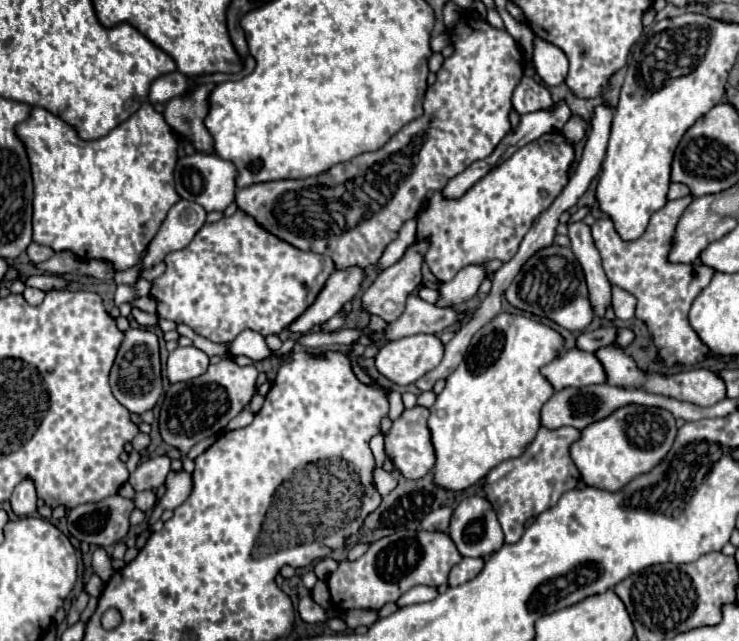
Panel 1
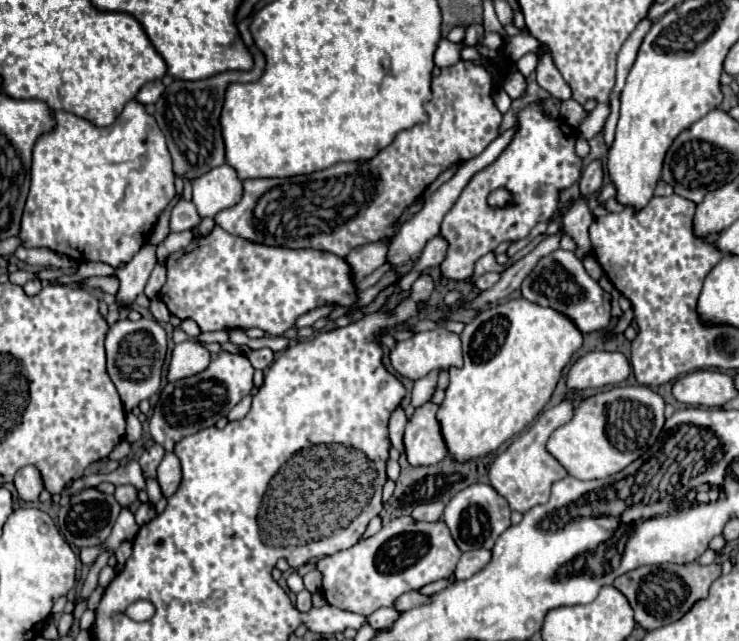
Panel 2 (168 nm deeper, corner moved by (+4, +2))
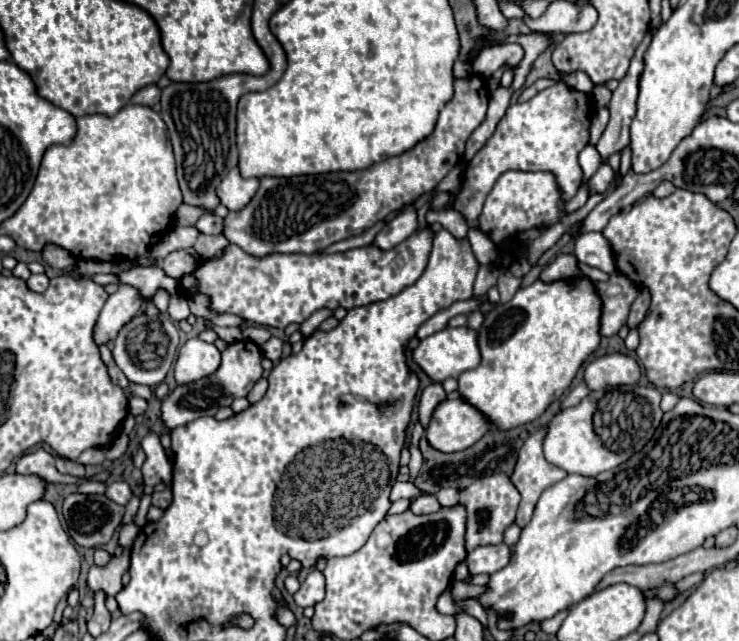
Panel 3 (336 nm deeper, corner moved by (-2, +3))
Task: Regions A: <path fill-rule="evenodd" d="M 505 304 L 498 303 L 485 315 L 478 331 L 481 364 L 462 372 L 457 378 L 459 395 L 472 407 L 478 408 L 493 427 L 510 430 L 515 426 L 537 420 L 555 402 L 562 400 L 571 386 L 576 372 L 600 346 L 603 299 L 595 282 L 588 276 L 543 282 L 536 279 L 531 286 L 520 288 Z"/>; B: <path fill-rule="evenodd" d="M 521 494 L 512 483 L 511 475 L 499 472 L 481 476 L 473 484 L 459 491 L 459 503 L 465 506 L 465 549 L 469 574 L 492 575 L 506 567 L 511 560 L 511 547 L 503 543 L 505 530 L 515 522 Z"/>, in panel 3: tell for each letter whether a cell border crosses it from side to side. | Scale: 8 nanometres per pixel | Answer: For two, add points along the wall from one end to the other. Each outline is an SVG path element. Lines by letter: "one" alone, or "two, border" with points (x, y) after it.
A: one
B: two, border (502, 543), (479, 545), (467, 553)

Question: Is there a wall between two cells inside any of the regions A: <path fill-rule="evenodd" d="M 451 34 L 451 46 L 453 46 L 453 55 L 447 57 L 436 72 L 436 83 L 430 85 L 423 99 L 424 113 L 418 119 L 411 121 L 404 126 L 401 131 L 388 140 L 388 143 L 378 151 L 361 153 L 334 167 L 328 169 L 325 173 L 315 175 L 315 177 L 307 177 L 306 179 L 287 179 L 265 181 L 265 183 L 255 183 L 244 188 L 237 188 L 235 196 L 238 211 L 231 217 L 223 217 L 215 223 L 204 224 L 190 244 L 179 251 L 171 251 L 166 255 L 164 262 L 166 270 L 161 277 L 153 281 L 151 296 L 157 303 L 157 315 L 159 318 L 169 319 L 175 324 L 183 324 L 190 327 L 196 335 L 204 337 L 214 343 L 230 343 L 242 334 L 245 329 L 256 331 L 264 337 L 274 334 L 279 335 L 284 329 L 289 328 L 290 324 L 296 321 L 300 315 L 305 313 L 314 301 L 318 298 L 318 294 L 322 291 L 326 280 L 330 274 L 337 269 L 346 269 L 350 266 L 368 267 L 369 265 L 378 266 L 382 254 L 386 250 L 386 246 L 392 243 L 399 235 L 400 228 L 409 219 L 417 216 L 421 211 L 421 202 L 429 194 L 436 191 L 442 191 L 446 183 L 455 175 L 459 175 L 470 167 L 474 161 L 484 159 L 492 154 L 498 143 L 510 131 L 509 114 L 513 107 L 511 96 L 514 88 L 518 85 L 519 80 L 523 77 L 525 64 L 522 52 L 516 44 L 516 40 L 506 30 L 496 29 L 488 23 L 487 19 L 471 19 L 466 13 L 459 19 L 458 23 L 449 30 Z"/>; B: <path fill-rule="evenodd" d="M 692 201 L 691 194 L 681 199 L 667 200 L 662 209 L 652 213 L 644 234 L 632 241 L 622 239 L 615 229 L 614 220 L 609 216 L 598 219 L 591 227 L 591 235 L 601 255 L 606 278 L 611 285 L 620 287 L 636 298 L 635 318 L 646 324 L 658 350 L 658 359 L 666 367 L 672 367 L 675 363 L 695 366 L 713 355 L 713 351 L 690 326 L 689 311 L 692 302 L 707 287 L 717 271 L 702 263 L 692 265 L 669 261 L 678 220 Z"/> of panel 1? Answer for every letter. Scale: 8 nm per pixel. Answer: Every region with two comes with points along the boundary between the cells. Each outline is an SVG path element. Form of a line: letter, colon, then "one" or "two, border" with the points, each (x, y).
A: two, border (238, 210), (245, 212), (265, 230), (294, 246), (325, 254), (335, 267)
B: one

